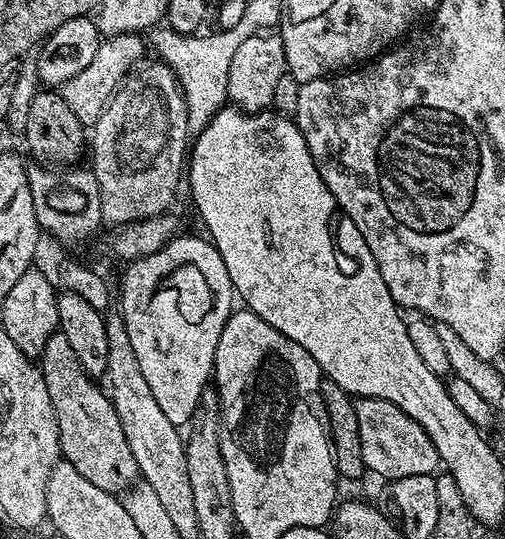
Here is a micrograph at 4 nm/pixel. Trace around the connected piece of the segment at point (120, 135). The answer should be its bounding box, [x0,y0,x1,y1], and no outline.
[91,60,191,224]

